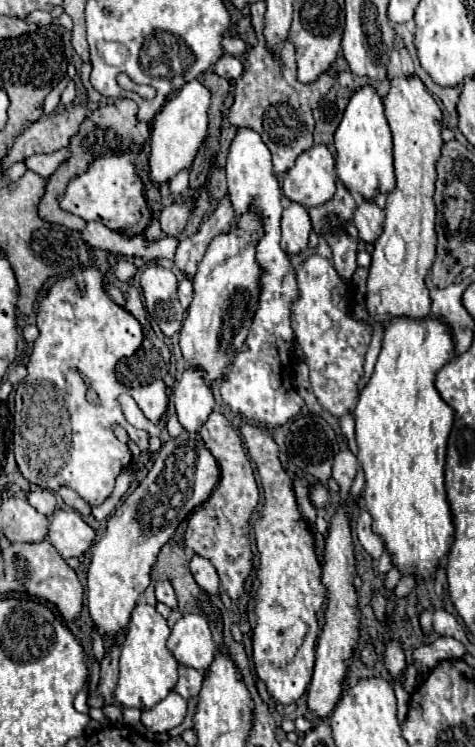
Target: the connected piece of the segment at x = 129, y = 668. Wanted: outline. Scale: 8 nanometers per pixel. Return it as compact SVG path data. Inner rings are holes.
M137 603L131 613L127 635L119 659L119 681L115 687L115 701L123 707L151 709L159 699L163 699L175 685L177 679L177 661L167 649L169 625L159 615L159 611L147 603Z

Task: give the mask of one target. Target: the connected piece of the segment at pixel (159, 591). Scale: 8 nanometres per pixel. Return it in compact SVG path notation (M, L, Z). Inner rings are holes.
M159 581L159 583L155 585L155 597L157 597L157 601L165 603L167 607L177 609L177 599L175 599L175 591L173 591L171 583L167 583L167 581Z

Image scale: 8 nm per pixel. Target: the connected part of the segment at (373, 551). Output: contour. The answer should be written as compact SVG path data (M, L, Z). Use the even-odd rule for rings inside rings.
M365 509L359 513L359 519L357 519L357 537L359 537L359 543L363 545L363 549L373 559L379 559L383 555L383 551L385 551L383 541L379 539L379 535L373 533L373 529L371 529L371 515Z

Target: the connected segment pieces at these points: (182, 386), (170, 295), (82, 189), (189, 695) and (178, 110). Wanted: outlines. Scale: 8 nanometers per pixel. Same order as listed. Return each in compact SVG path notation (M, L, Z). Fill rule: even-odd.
M193 367L183 373L179 385L173 389L171 401L175 405L175 413L181 427L189 435L197 433L205 425L215 403L211 387L203 383L201 371Z
M151 265L141 273L139 283L149 315L157 321L165 337L173 337L181 329L185 317L177 299L177 277L171 269Z
M129 151L91 161L85 173L69 181L63 197L59 199L59 205L61 209L85 221L99 221L111 231L125 237L135 237L137 233L143 233L151 223L151 209L145 199L145 185L135 171L135 163ZM139 223L141 231L137 229Z
M179 665L179 681L175 685L175 691L185 697L185 699L193 699L199 695L199 687L203 681L203 673L185 665Z
M191 81L185 83L155 115L149 137L151 153L149 153L149 171L147 171L149 181L155 187L169 183L179 171L191 169L197 149L207 135L207 109L209 109L209 91L199 81Z

